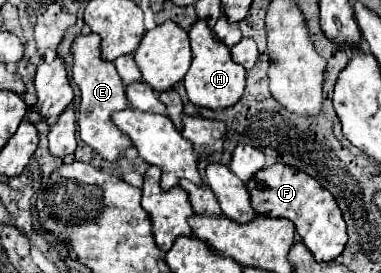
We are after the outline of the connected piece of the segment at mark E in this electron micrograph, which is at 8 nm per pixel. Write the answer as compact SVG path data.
M89 33L89 35L77 37L73 43L73 59L75 59L73 81L81 89L81 105L77 113L79 135L91 149L95 149L97 155L101 155L101 159L117 163L125 155L125 151L133 147L133 141L125 133L121 133L111 121L111 115L115 111L123 111L129 107L125 85L115 65L101 59L101 37L99 35Z

